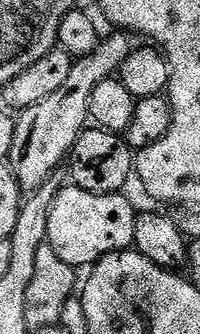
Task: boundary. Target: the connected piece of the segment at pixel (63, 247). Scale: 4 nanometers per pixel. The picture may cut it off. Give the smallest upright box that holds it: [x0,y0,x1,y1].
[47,184,138,268]

